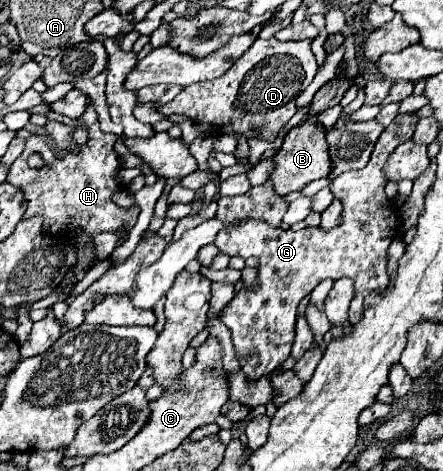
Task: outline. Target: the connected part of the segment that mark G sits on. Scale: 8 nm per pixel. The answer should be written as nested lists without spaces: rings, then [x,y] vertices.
[[[398,114],[392,124],[380,134],[374,152],[370,157],[370,162],[362,168],[362,170],[354,170],[354,172],[346,172],[340,178],[336,178],[336,182],[332,182],[332,192],[336,198],[342,200],[344,210],[340,214],[340,224],[336,228],[304,228],[304,230],[282,230],[282,228],[272,228],[268,226],[264,220],[244,220],[240,224],[222,228],[216,236],[216,246],[218,250],[226,252],[228,256],[254,256],[258,258],[258,282],[252,288],[242,288],[240,292],[234,294],[232,302],[228,302],[222,308],[222,322],[230,328],[232,332],[232,344],[236,350],[236,358],[242,364],[242,372],[250,378],[262,378],[266,374],[270,374],[278,364],[282,364],[288,356],[290,356],[290,348],[292,348],[292,340],[294,340],[294,324],[296,324],[296,308],[300,304],[300,300],[304,296],[308,296],[316,284],[320,284],[324,278],[332,278],[338,280],[342,276],[348,276],[354,282],[354,300],[352,300],[352,314],[350,314],[350,324],[360,322],[360,316],[364,312],[364,300],[370,292],[374,290],[384,290],[390,282],[388,274],[386,274],[386,250],[390,246],[390,242],[396,236],[396,228],[398,228],[398,216],[394,212],[394,208],[390,208],[390,200],[384,194],[384,174],[382,174],[382,166],[384,160],[388,158],[388,152],[392,152],[392,148],[396,148],[398,144],[402,144],[404,140],[412,138],[412,128],[416,128],[416,116],[414,114]]]

